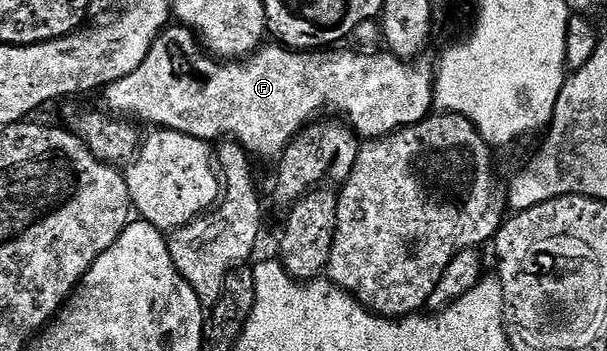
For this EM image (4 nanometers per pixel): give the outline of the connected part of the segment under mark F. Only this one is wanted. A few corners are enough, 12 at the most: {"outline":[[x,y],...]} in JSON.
{"outline":[[159,33],[106,111],[252,157],[351,96],[363,138],[432,115],[433,72],[392,54],[238,62]]}

